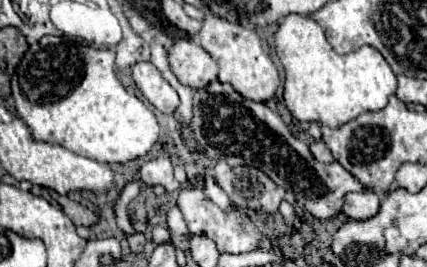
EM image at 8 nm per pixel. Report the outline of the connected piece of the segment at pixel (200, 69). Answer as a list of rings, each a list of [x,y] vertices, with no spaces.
[[[192,38],[176,40],[168,50],[168,62],[176,78],[190,88],[206,86],[208,82],[216,80],[218,74],[214,58]]]

